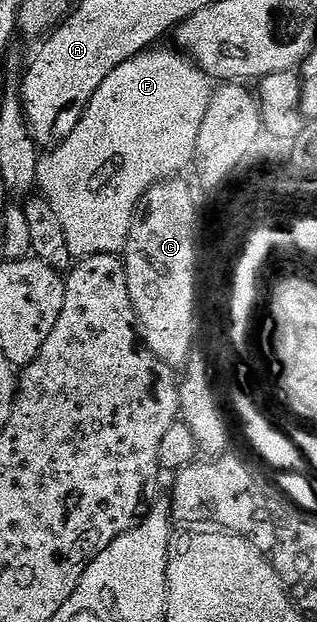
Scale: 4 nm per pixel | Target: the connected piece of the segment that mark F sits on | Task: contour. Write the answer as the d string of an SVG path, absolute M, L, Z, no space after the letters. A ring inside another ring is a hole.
M149 50L141 52L139 56L130 58L126 62L122 62L122 66L115 68L106 78L106 82L102 82L102 86L98 86L96 93L92 95L92 101L84 109L84 116L78 122L76 129L61 144L57 144L55 148L45 151L40 157L36 183L39 191L44 191L41 192L43 199L48 201L48 205L52 207L54 214L58 216L58 222L66 234L69 253L73 257L83 258L85 256L96 256L100 252L111 252L113 254L123 253L126 242L128 241L128 235L130 234L132 215L138 206L138 202L146 194L146 190L150 190L155 184L162 183L163 180L179 177L181 175L180 171L183 168L191 169L193 167L196 159L198 130L202 130L202 118L206 118L206 110L212 101L214 84L205 72L200 71L187 56L181 54L179 51L156 51Z

